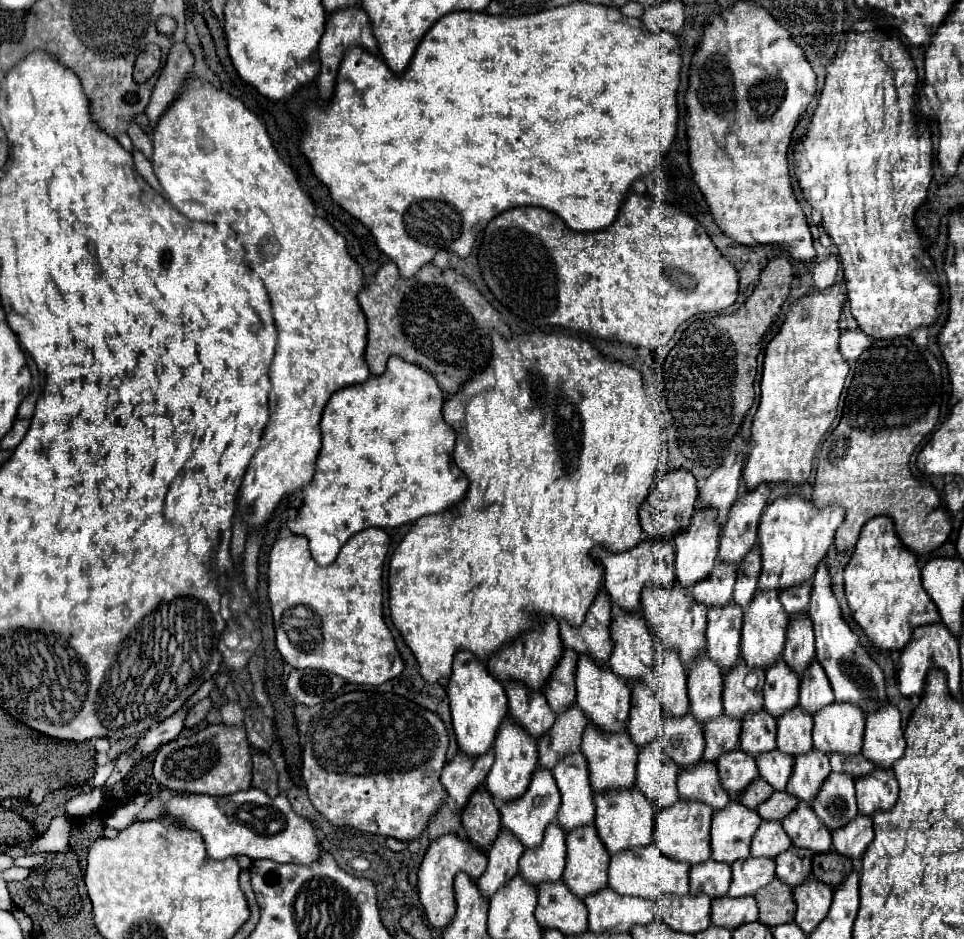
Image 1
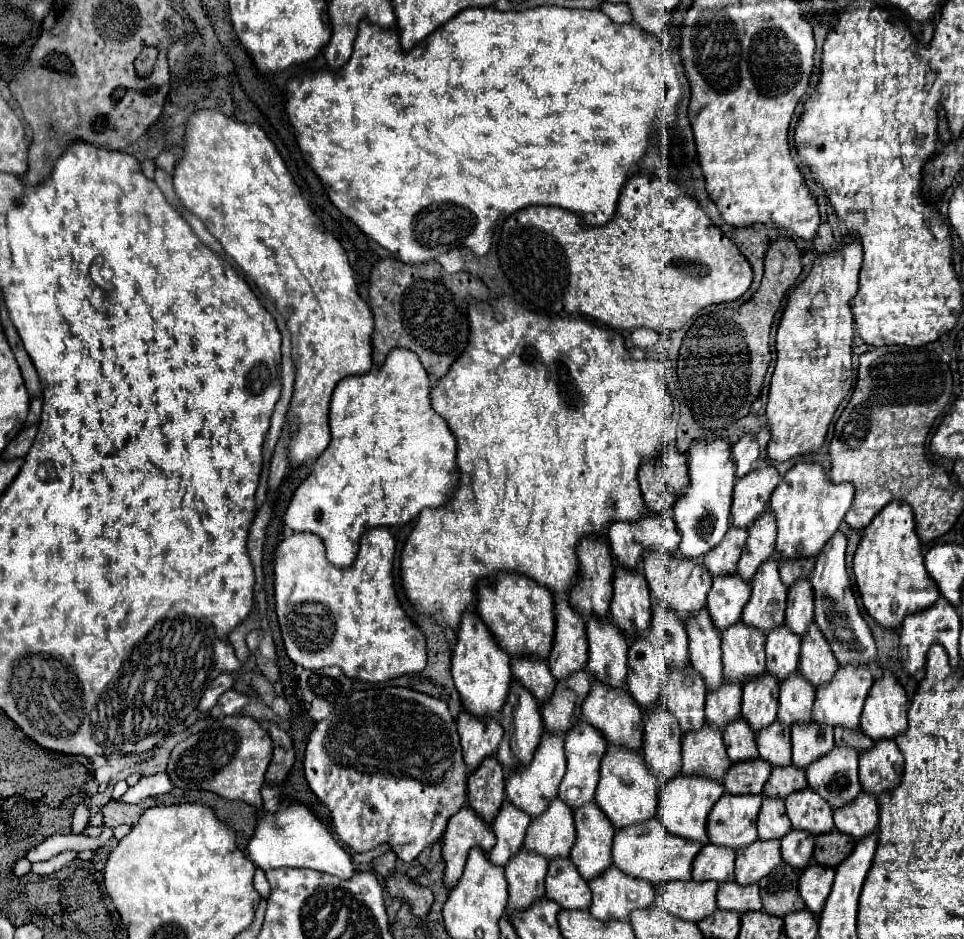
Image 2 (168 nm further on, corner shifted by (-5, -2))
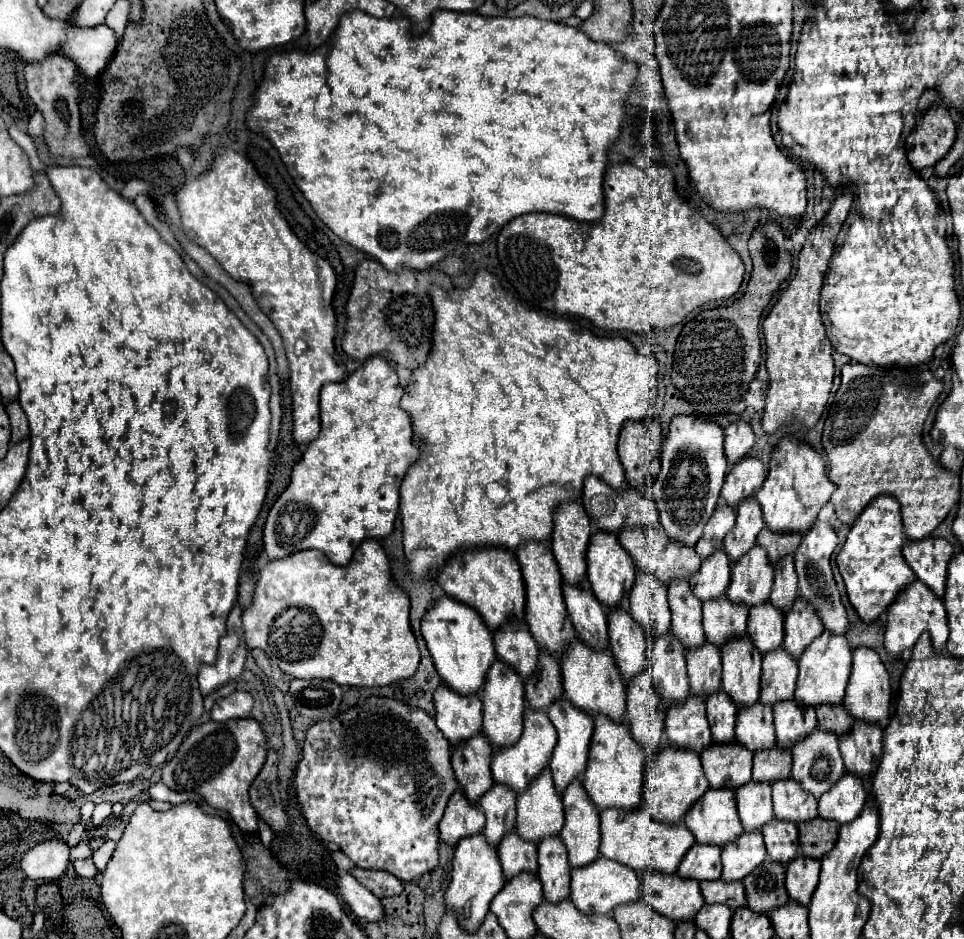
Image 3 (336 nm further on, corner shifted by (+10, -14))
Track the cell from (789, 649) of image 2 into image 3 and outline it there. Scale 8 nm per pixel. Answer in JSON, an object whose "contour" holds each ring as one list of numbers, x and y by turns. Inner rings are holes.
{"contour":[[772,604,752,608,748,616,748,636,762,656,778,650,784,642,784,616,780,616]]}

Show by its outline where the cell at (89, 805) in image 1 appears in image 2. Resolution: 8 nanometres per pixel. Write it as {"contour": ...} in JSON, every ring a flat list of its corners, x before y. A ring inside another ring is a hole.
{"contour":[[165,772,153,774,153,776,147,776,147,778,139,780,137,786,131,786,127,790,127,794,121,798,121,802,135,804,135,802,145,800,149,796,159,796,159,794,171,792,171,788,173,788,173,784,171,784,171,780,169,780,169,776]]}

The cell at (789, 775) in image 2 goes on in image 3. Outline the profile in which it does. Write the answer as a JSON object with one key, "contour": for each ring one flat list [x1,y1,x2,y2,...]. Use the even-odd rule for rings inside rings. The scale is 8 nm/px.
{"contour":[[774,748,768,756,754,756,752,780,758,784,774,784,792,776,792,754]]}

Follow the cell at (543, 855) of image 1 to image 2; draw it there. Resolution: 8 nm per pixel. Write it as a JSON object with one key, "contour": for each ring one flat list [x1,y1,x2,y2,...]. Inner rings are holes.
{"contour":[[555,796,549,802,547,810,541,812,539,818,531,820,523,846,545,858,557,858,569,856,573,842,575,842,573,812,571,808,567,808,567,804,563,804,563,800]]}

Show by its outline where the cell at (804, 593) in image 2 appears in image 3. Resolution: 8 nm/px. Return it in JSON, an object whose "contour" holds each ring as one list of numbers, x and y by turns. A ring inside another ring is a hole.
{"contour":[[786,556,776,564,774,568,776,578,774,578,774,588,770,594,770,604,780,608,782,612,788,612,792,604,798,598,798,586,796,586,796,570,794,570,794,558]]}

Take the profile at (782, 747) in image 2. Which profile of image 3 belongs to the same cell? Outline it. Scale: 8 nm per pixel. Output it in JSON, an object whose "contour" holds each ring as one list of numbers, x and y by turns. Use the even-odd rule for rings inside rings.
{"contour":[[756,704,756,708,748,708,748,712,738,712,736,740,752,754,762,750,772,750,776,746,772,708,764,708,764,704]]}

